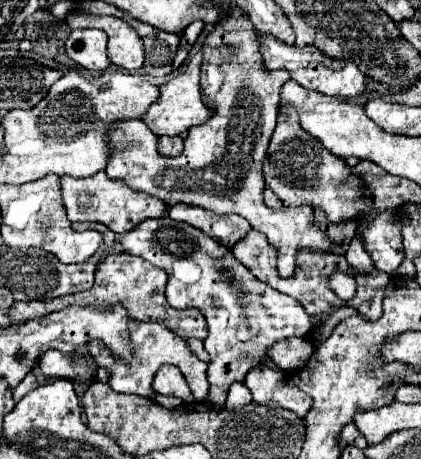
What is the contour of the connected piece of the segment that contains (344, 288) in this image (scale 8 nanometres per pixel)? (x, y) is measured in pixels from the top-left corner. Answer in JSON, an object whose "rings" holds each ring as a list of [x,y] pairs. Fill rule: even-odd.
{"rings":[[[335,272],[329,276],[329,288],[345,302],[349,302],[353,296],[355,296],[355,290],[357,290],[357,284],[355,284],[355,278],[347,272]]]}

